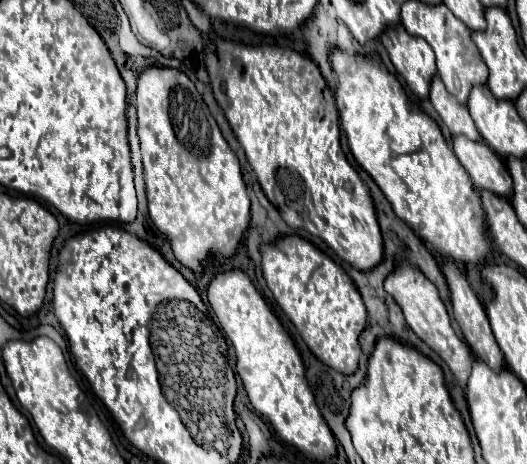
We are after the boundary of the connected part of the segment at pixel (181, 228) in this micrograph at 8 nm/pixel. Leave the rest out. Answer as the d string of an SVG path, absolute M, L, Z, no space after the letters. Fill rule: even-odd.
M146 68L138 76L136 90L138 138L144 164L148 212L154 226L168 238L176 260L192 272L204 270L204 260L214 254L216 264L234 256L250 222L250 198L240 174L240 164L228 142L224 140L216 120L208 112L202 96L190 78L174 68Z

